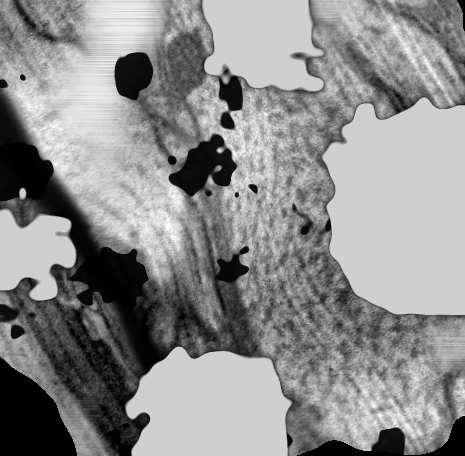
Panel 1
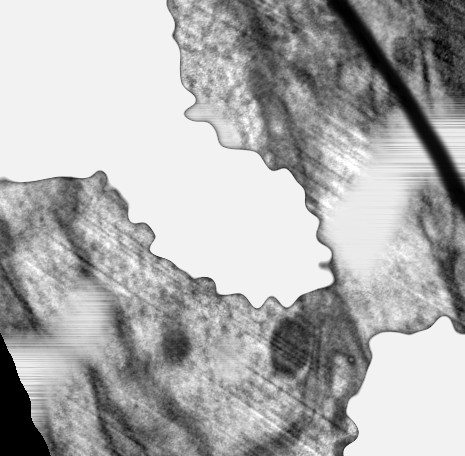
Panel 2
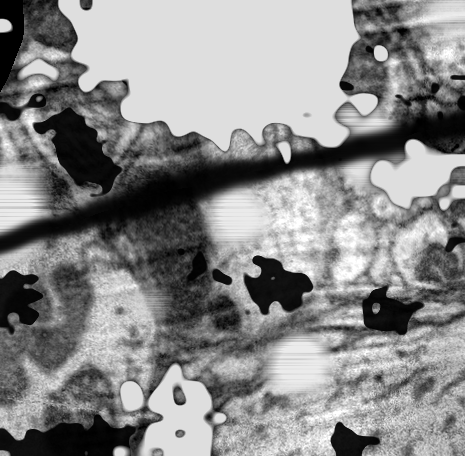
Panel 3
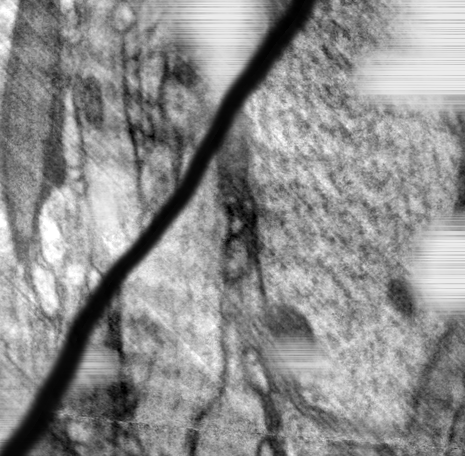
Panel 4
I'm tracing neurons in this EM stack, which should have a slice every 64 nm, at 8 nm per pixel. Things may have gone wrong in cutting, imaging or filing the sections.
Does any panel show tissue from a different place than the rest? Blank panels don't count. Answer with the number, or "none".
3

